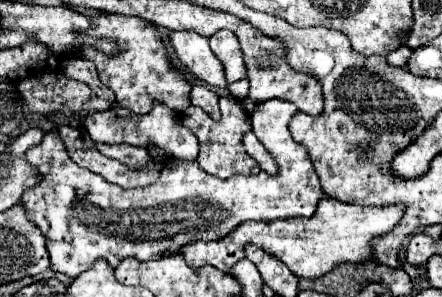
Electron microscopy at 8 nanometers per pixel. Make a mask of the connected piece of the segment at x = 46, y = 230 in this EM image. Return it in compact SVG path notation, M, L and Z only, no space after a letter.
M268 100L258 104L250 116L252 132L280 164L276 176L260 172L220 180L200 170L196 162L172 158L164 164L164 172L160 172L156 184L134 190L114 186L74 164L58 130L48 130L44 140L26 152L28 164L42 174L42 182L28 188L20 204L28 212L28 220L46 236L50 268L76 278L98 258L104 258L112 268L124 258L156 260L168 252L174 254L180 246L194 240L222 240L246 220L310 218L316 212L318 200L326 194L320 188L308 152L290 136L288 122L296 112L298 108L290 102Z

